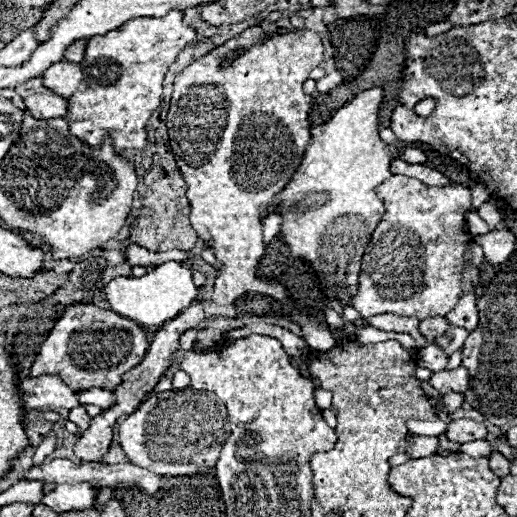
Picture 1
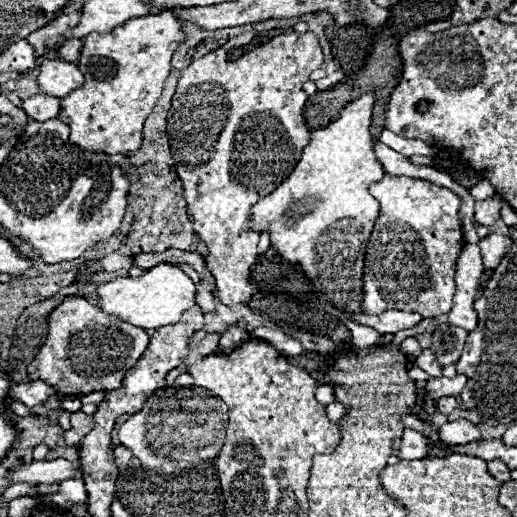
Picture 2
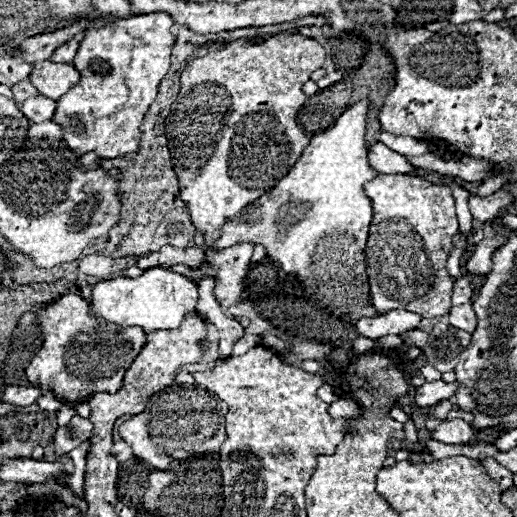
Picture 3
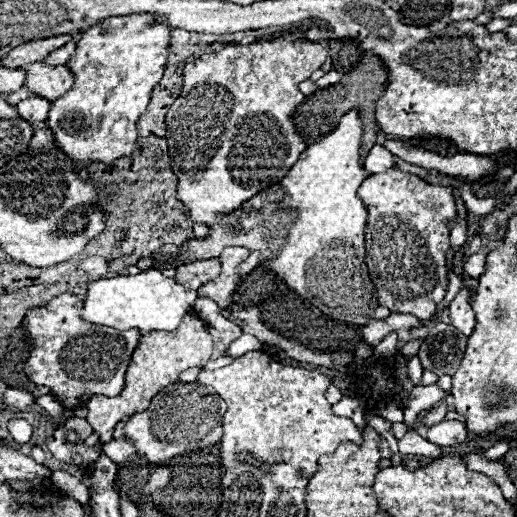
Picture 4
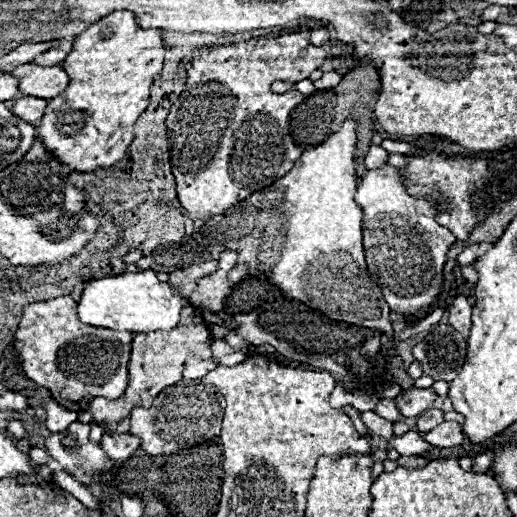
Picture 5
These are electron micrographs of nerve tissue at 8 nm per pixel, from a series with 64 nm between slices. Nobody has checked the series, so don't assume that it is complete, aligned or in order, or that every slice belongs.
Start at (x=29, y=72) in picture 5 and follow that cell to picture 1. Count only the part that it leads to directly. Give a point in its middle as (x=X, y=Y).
(x=65, y=78)

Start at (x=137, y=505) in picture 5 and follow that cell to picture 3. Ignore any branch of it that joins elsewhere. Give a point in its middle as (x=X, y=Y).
(x=126, y=515)

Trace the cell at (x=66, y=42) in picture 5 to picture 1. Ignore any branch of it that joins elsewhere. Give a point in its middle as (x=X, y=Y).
(x=76, y=52)

